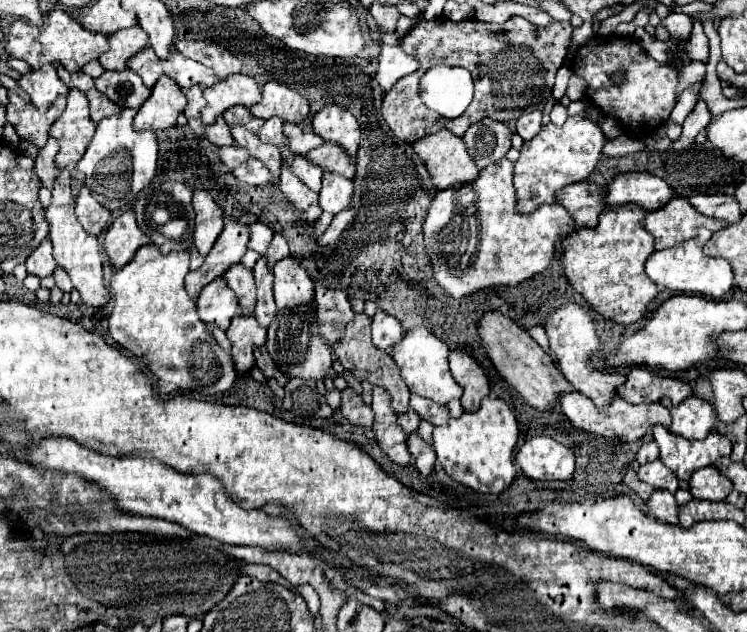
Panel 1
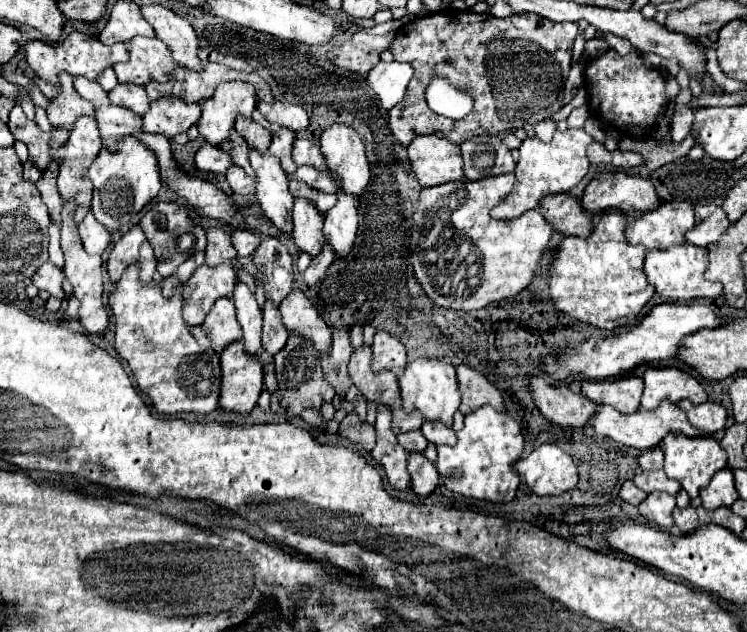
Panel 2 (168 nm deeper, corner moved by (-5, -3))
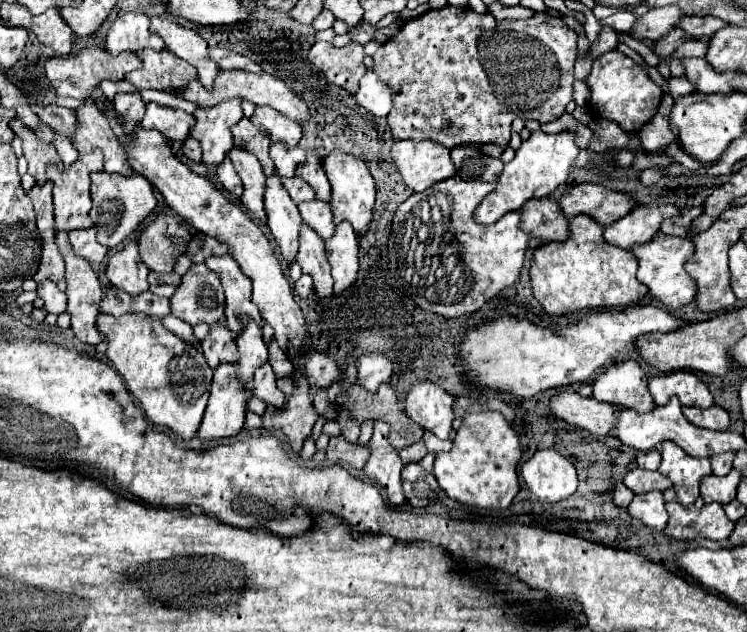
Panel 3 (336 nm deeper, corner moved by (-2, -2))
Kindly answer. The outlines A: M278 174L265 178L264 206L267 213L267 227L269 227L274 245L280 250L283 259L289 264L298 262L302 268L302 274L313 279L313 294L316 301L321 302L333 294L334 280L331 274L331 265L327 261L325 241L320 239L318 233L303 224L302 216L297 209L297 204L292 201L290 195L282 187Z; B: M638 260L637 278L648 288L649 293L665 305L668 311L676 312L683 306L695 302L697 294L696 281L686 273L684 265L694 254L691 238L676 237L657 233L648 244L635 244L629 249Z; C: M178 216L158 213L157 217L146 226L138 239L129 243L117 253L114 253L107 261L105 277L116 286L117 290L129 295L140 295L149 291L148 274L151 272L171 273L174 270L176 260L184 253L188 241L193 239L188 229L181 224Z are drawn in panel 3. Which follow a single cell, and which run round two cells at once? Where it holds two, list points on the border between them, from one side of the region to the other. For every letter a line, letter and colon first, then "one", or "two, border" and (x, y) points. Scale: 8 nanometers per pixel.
A: two, border (302, 223), (299, 229), (299, 244), (295, 255), (296, 261)
B: one
C: two, border (137, 243), (139, 256), (150, 272)

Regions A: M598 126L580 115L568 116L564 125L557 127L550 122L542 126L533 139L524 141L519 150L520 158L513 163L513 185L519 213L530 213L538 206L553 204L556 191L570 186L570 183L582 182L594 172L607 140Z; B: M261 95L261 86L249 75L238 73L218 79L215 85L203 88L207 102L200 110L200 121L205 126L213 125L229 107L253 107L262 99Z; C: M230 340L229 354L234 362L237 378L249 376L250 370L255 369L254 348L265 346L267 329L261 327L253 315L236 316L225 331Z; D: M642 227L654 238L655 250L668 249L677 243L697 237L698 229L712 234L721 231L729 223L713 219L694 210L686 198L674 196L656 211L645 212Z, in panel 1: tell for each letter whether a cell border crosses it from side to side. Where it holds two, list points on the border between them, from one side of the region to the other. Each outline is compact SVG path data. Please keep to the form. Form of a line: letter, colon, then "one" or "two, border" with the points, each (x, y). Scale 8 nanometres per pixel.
A: one
B: one
C: one
D: one

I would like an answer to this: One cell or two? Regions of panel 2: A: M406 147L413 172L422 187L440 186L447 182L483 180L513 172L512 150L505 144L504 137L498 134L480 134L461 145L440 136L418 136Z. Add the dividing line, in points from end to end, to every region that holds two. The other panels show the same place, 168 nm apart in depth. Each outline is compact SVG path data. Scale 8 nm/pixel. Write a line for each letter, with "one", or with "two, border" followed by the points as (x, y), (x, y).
A: two, border (460, 145), (462, 170), (468, 180)

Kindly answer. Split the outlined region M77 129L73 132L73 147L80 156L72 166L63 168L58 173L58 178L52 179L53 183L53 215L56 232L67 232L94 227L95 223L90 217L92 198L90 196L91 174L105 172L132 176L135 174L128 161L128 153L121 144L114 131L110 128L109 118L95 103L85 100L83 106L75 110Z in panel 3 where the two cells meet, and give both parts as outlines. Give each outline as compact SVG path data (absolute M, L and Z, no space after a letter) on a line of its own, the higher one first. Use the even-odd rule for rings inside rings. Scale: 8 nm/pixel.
M85 100L83 106L75 110L77 129L73 132L73 147L80 155L100 150L103 154L104 172L132 176L135 174L128 161L128 153L114 131L110 128L109 118L95 103Z
M100 150L80 155L72 166L63 168L53 183L53 215L56 232L67 232L94 227L95 223L90 217L92 198L90 196L91 174L104 172L103 154Z

